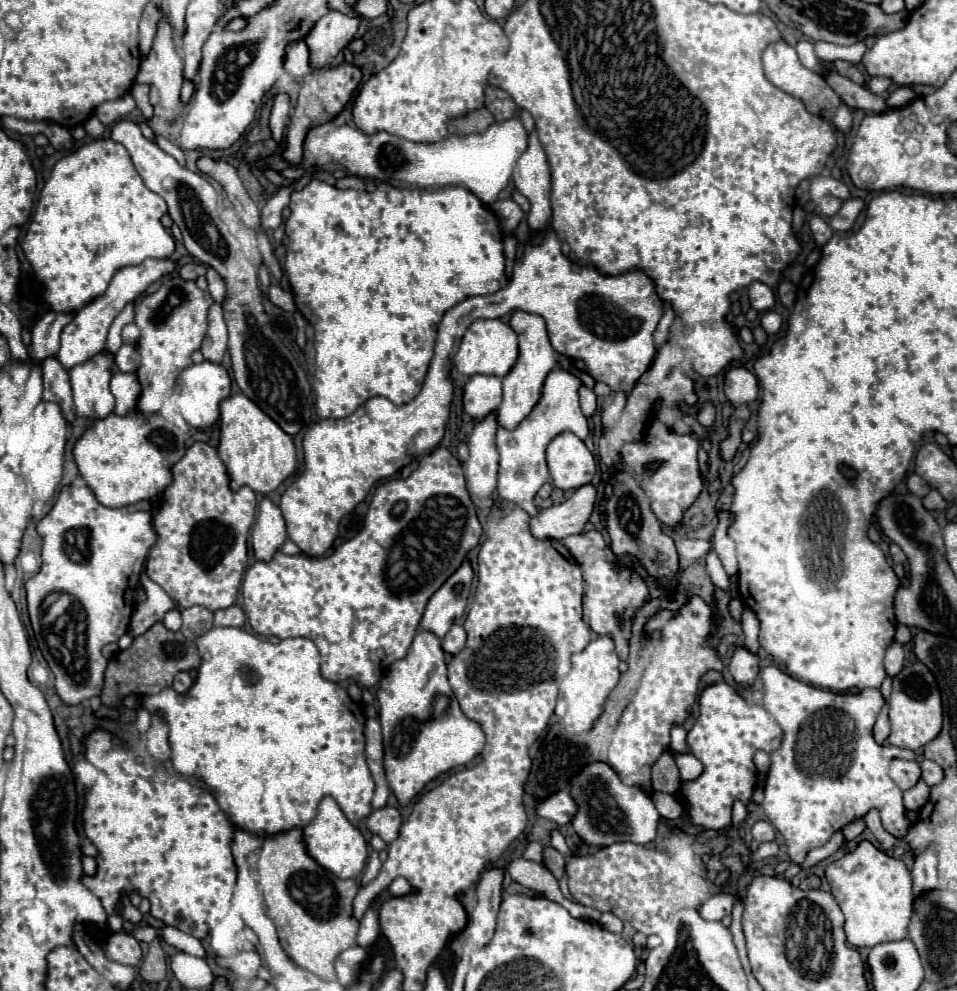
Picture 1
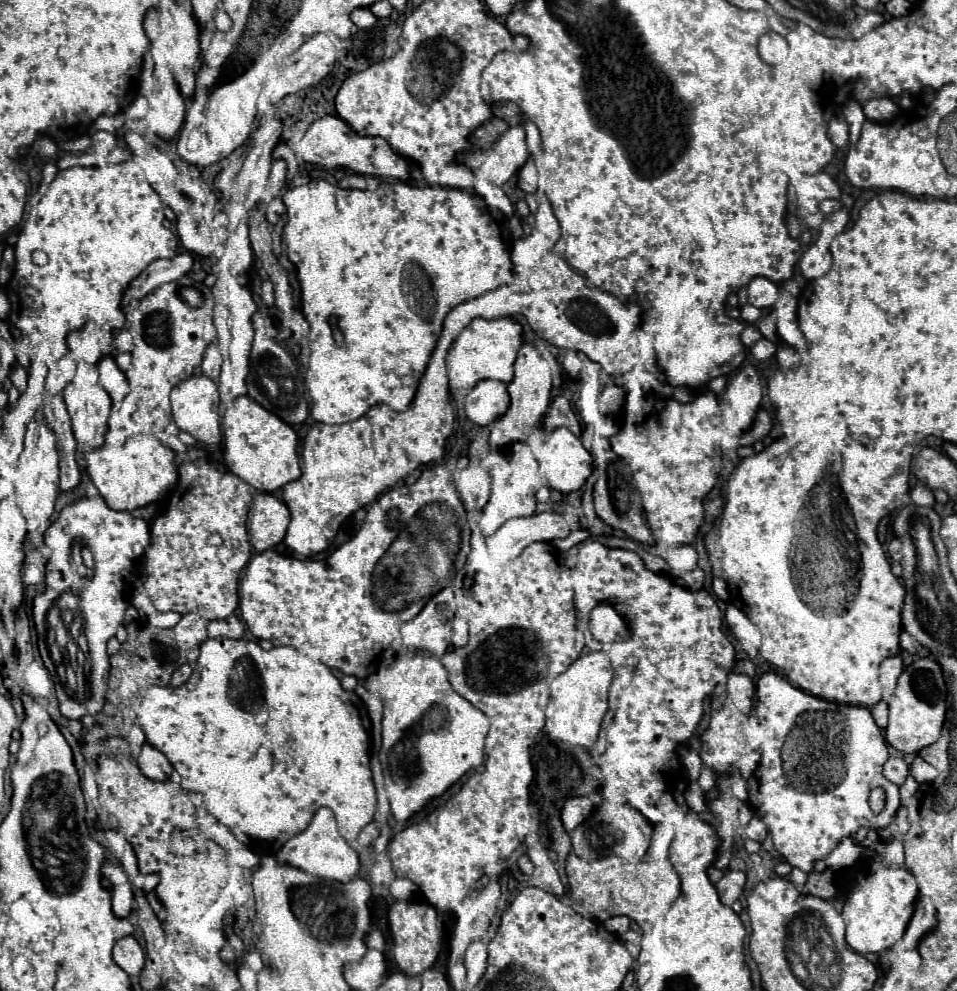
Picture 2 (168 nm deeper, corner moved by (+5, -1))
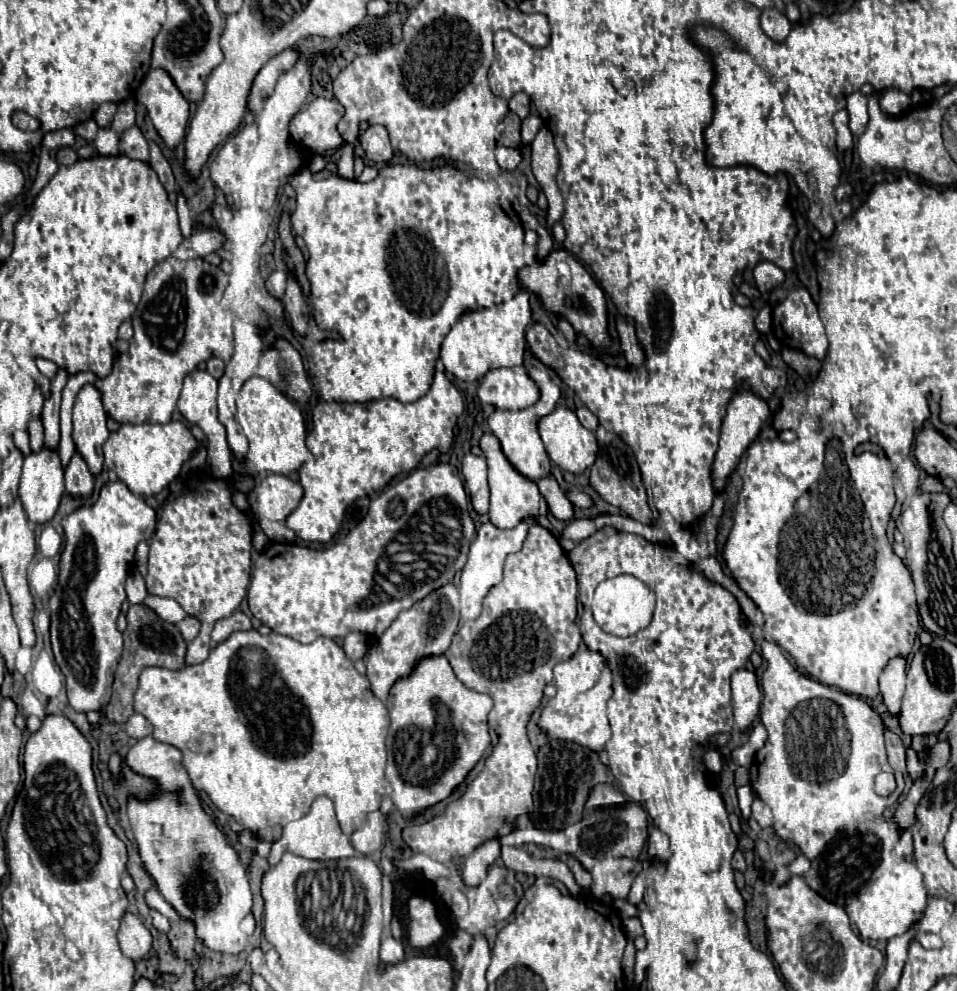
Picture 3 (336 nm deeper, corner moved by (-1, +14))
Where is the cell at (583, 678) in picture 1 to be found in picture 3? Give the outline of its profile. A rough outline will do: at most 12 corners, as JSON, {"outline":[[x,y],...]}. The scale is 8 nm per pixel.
{"outline":[[598,652],[554,666],[538,728],[600,754],[612,674]]}

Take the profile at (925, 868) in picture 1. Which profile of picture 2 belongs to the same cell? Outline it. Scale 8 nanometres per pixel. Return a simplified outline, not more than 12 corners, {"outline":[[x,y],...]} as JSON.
{"outline":[[924,895],[914,899],[914,915],[894,951],[914,949],[932,927],[934,909]]}

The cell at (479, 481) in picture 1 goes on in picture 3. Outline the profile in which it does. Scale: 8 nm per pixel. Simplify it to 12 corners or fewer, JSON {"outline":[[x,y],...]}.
{"outline":[[462,460],[466,490],[476,514],[488,512],[486,460]]}

